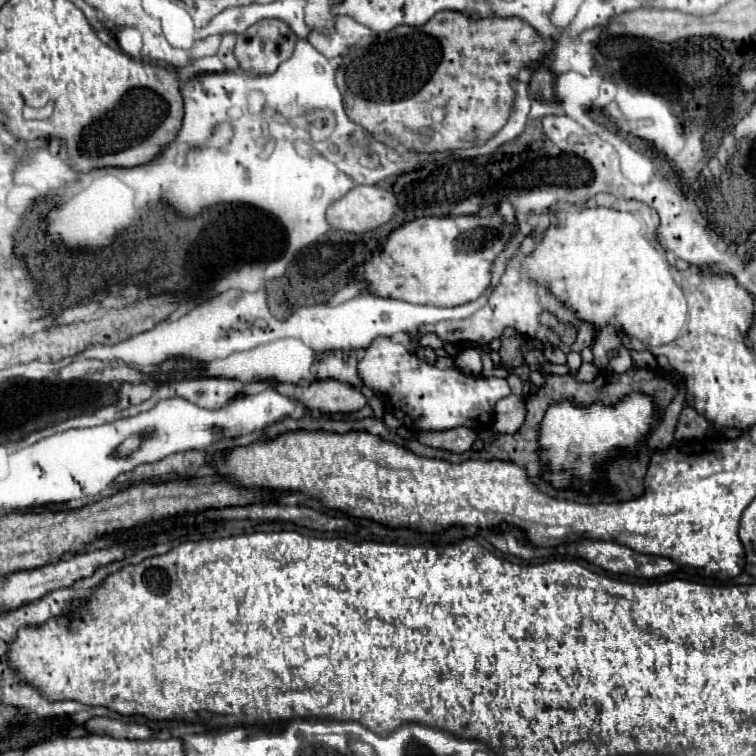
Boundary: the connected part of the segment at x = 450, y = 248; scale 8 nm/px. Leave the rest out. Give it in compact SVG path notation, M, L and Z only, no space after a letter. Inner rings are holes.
M498 211L490 215L446 215L446 217L420 217L412 223L402 225L392 231L382 251L374 253L366 263L362 263L354 277L366 279L368 289L380 297L402 299L408 303L424 303L436 307L456 307L478 299L490 287L492 263L504 251L512 237L512 225Z

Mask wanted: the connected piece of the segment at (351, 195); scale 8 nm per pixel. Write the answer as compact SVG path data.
M356 185L342 199L332 203L326 217L334 229L366 233L388 223L396 207L398 199L392 191L374 185Z

